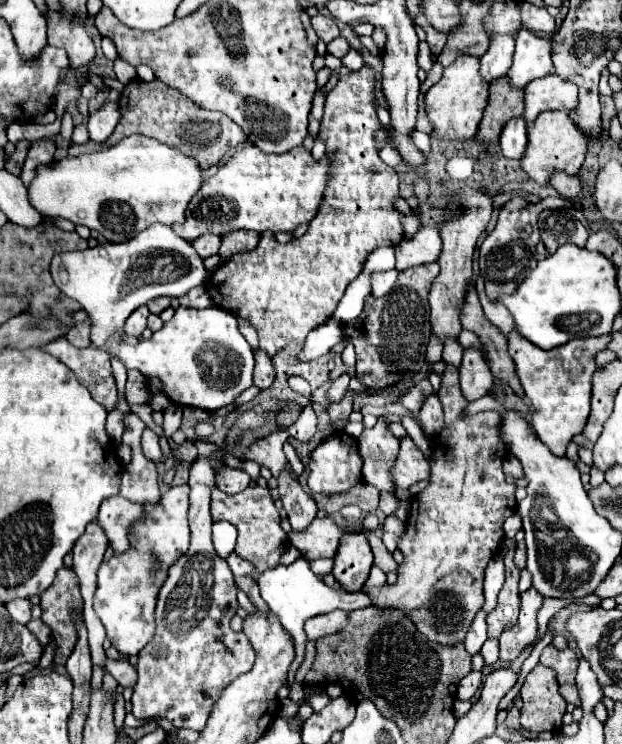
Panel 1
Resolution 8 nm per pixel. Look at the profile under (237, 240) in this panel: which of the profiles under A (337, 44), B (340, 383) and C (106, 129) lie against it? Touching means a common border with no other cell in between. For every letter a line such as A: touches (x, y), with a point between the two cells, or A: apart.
A: apart
B: apart
C: apart

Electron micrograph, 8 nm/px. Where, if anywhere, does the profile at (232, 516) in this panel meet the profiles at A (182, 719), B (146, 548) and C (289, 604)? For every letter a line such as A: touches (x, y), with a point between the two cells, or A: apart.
A: touches (210, 503)
B: apart
C: touches (253, 566)

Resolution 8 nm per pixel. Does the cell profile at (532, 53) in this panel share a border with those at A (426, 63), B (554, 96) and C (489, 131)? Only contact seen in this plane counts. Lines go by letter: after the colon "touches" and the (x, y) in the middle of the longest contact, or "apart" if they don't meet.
A: apart
B: touches (538, 77)
C: touches (511, 83)

